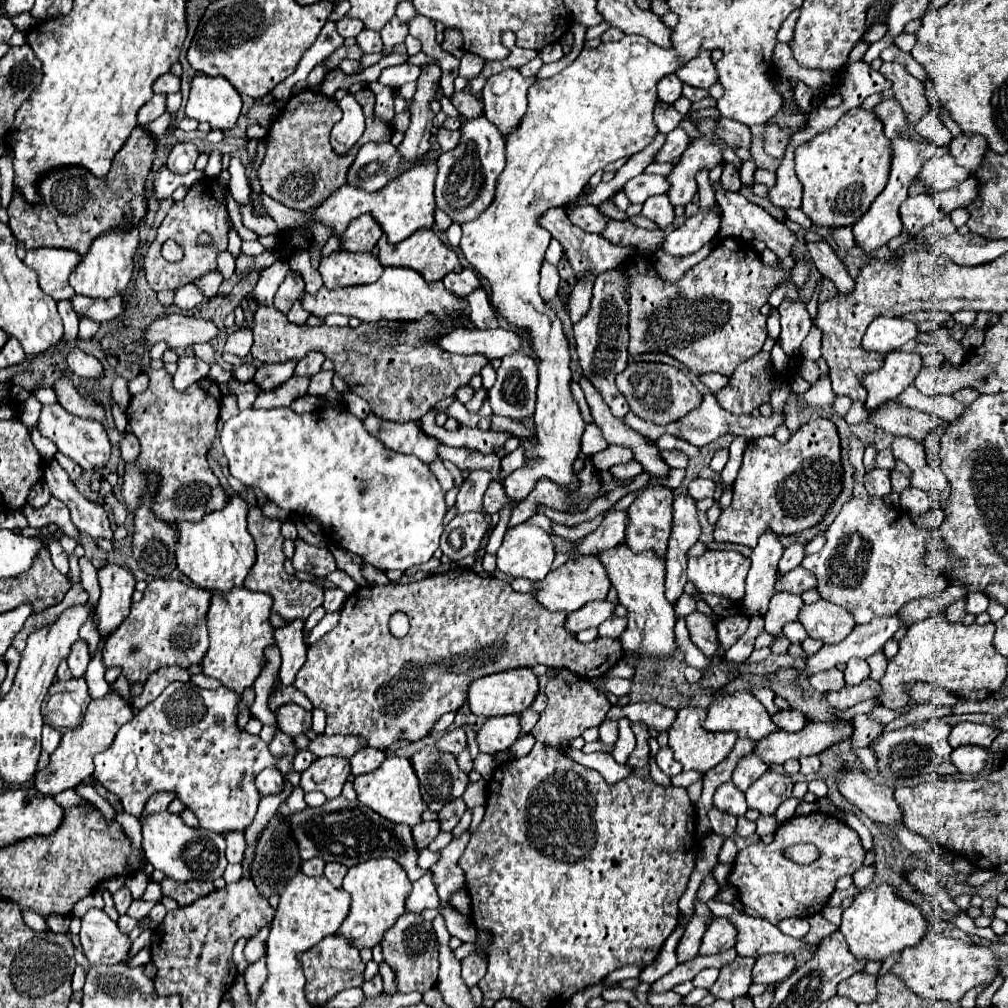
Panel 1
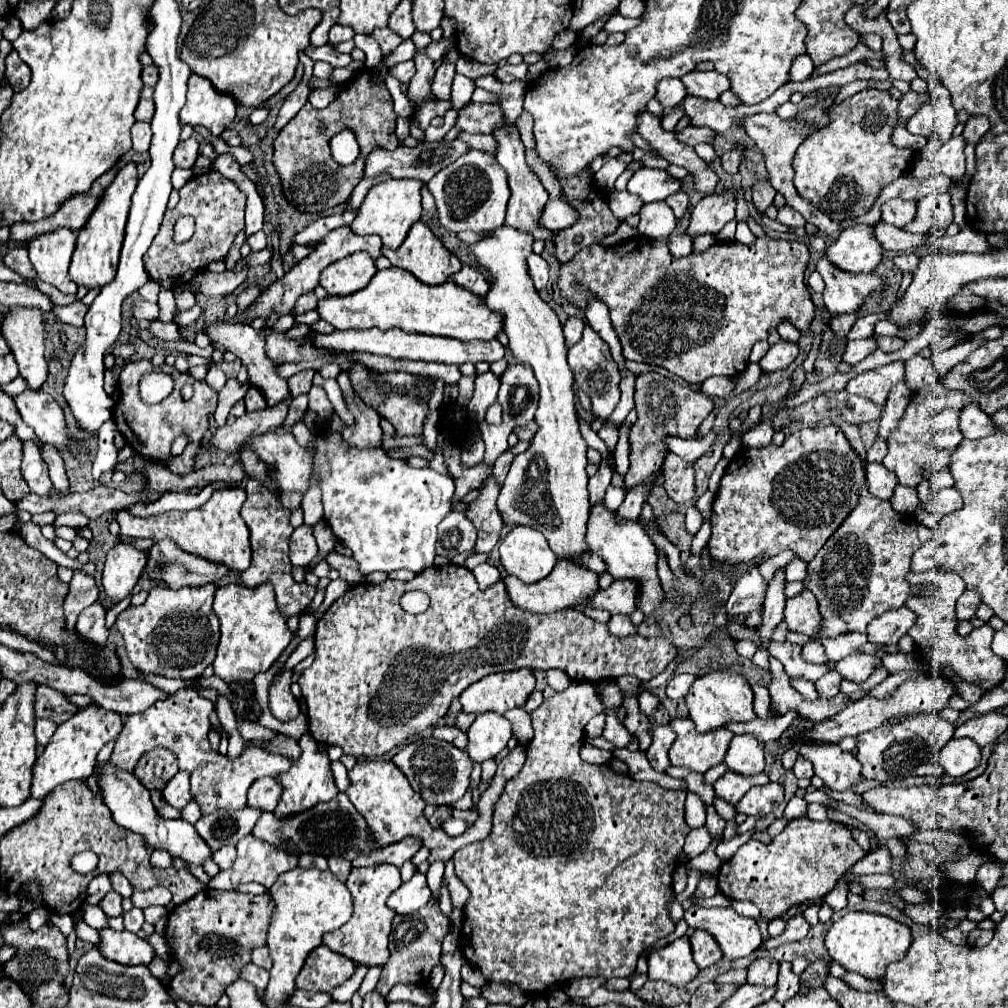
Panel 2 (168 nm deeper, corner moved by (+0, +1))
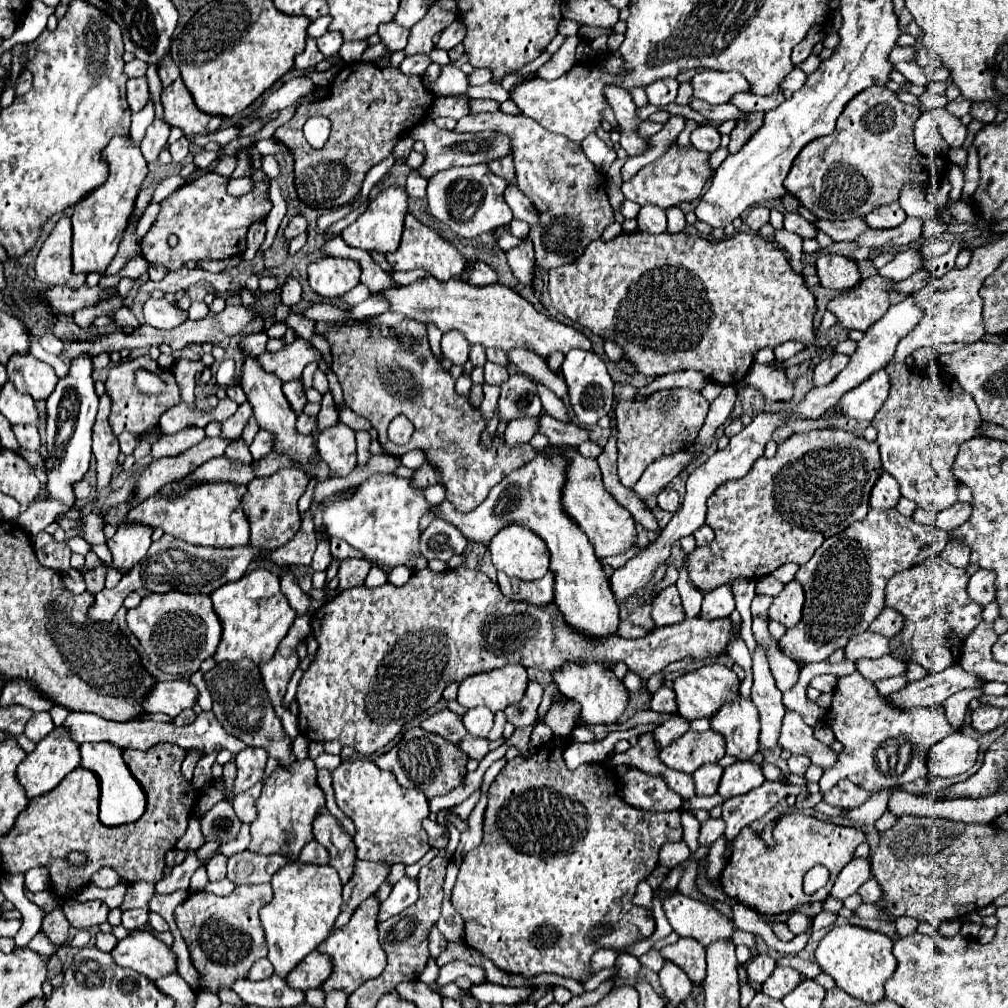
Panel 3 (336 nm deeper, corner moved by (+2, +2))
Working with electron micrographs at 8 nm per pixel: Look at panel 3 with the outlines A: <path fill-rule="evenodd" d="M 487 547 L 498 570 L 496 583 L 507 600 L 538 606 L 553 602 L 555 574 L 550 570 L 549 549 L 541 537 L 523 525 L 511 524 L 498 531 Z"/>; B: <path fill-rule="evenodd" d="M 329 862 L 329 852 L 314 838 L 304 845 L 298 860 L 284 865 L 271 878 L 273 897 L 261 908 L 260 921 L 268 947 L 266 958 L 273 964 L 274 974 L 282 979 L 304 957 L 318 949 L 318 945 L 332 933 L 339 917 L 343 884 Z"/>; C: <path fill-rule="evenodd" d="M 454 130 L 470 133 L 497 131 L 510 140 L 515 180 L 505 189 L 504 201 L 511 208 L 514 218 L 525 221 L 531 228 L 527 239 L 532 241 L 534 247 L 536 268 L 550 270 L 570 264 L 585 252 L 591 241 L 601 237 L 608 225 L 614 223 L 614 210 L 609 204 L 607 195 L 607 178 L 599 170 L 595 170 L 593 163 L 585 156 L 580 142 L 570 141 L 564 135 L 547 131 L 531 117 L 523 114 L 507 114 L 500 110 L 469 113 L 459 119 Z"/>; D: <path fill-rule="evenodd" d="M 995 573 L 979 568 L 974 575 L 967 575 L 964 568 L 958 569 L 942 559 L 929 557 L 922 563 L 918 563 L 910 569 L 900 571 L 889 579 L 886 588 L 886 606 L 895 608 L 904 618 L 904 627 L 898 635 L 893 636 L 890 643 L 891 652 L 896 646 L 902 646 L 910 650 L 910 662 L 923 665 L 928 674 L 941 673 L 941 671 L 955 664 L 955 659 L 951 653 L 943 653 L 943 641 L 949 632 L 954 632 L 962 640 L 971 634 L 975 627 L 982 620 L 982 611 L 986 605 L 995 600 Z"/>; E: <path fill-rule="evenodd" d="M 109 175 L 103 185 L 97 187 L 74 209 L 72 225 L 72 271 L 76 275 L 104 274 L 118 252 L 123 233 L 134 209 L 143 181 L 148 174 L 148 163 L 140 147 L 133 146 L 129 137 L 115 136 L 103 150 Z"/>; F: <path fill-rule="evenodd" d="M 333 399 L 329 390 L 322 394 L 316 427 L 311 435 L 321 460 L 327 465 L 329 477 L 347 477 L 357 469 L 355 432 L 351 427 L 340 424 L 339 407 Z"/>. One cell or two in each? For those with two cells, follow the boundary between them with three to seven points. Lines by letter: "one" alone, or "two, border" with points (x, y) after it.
A: two, border (549, 570), (534, 580), (522, 580), (509, 576), (501, 570), (498, 571)
B: two, border (298, 860), (313, 864), (327, 864)
C: two, border (513, 182), (539, 214), (539, 220), (530, 226)
D: two, border (969, 576), (966, 585), (967, 595), (983, 607)
E: one
F: two, border (339, 424), (336, 423), (327, 427), (315, 439), (315, 442)

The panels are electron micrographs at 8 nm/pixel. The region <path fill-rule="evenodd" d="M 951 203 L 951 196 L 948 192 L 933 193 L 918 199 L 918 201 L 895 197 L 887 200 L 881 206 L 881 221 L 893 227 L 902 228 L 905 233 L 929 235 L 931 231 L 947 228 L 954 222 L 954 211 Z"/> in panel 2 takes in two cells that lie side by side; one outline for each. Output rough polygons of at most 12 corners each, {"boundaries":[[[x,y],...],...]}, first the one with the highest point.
{"boundaries":[[[948,192],[916,201],[905,233],[929,235],[954,222]],[[895,197],[881,206],[881,221],[902,228],[912,222],[916,201]]]}

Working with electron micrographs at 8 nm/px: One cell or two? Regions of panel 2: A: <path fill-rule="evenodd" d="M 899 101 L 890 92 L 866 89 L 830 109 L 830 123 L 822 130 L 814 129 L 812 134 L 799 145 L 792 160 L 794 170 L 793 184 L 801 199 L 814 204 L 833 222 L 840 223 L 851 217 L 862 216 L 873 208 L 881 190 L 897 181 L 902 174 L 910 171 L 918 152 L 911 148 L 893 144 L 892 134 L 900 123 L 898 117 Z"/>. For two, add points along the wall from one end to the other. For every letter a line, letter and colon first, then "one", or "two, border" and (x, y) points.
A: one

